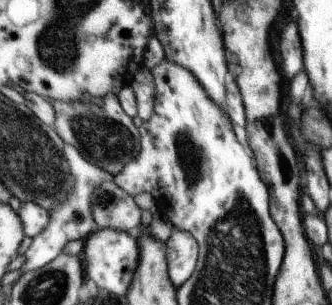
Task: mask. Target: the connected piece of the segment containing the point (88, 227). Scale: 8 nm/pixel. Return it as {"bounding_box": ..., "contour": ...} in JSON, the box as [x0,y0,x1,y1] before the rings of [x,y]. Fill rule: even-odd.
{"bounding_box":[19,144,113,276],"contour":[[[64,144],[63,150],[68,166],[71,167],[73,190],[65,200],[62,200],[60,204],[56,204],[51,210],[48,210],[48,223],[44,231],[31,239],[30,246],[24,254],[26,258],[25,263],[19,269],[22,272],[20,276],[23,276],[27,271],[32,271],[52,261],[68,241],[73,239],[84,240],[95,230],[95,223],[91,212],[91,195],[102,183],[112,182],[113,177],[109,173],[84,159],[77,148]]]}

